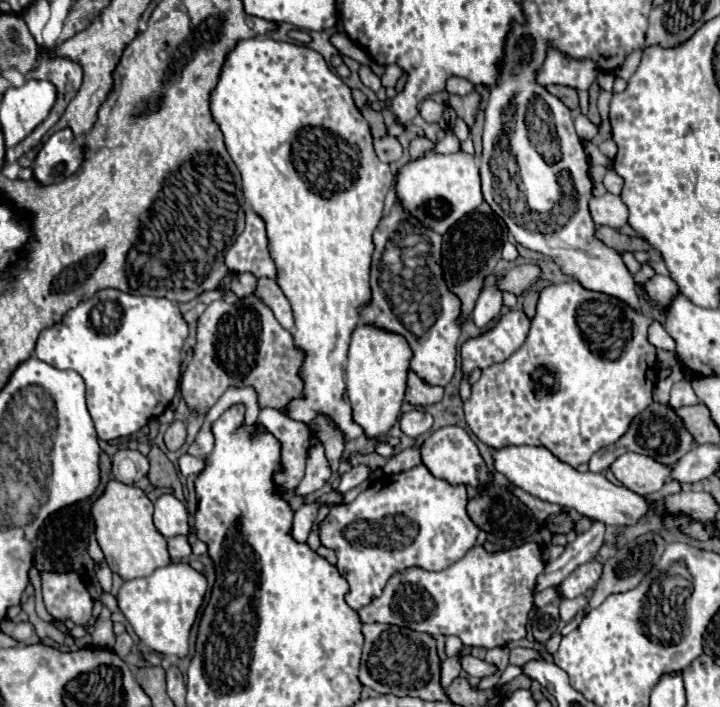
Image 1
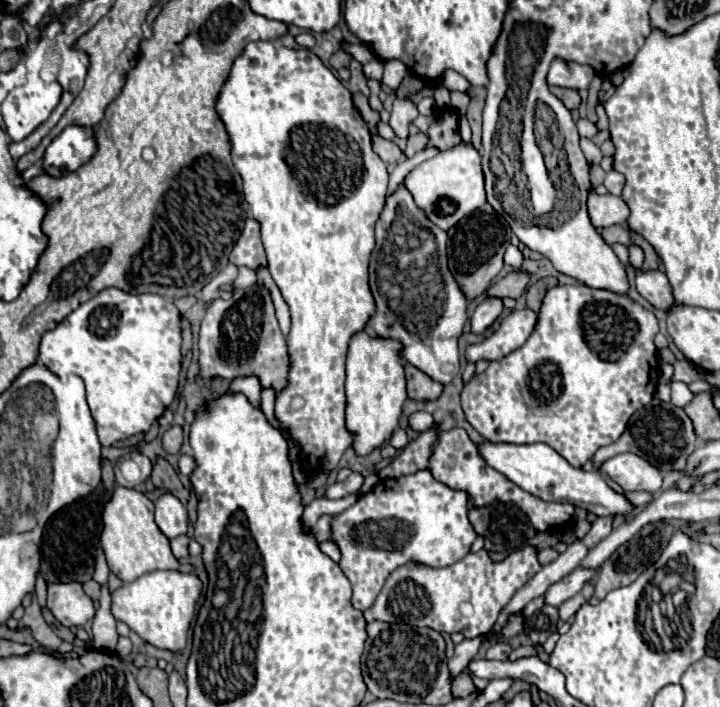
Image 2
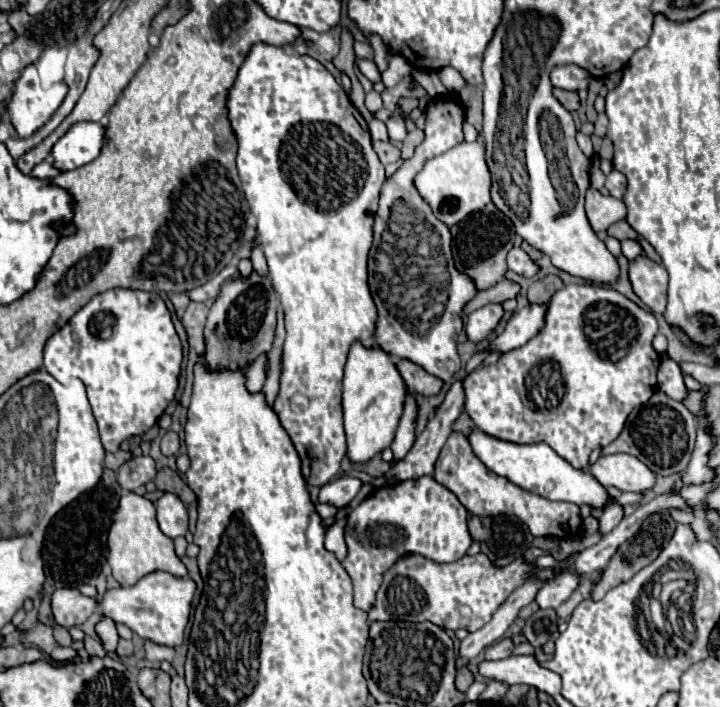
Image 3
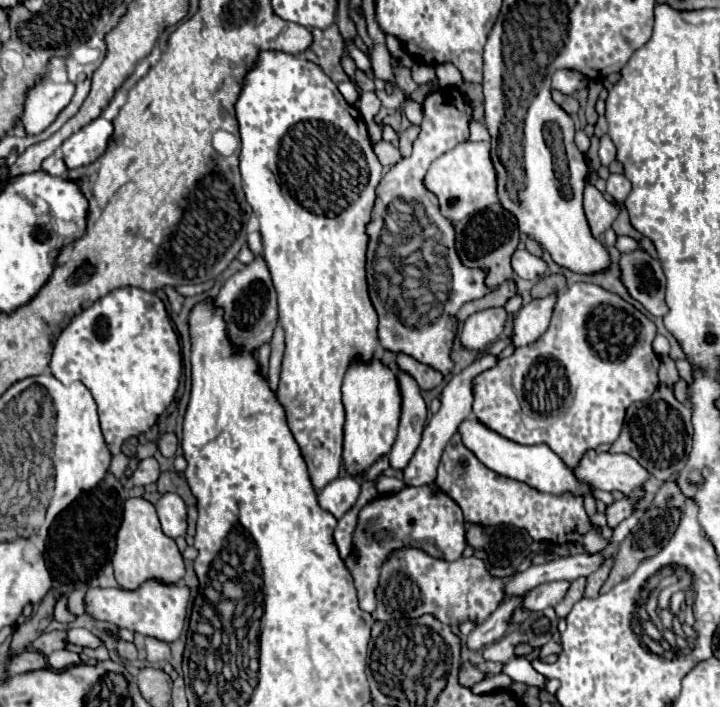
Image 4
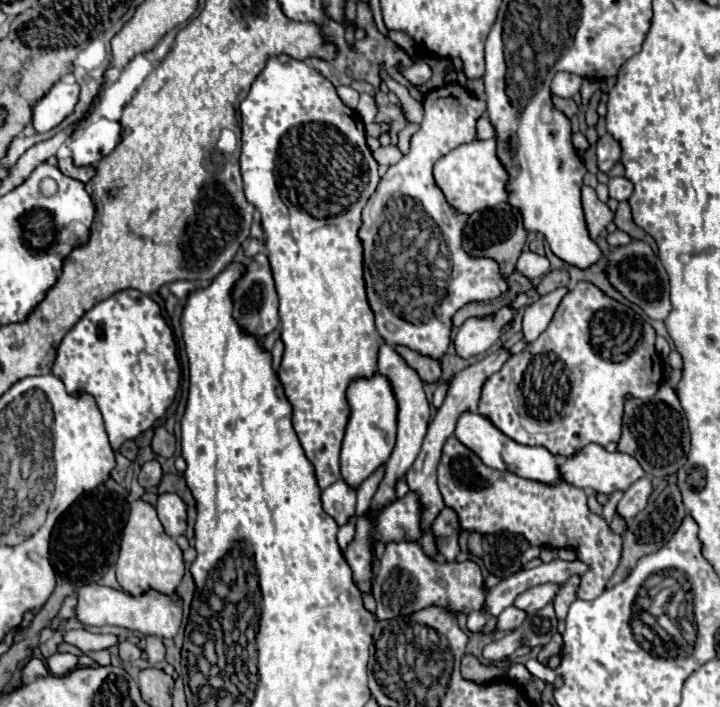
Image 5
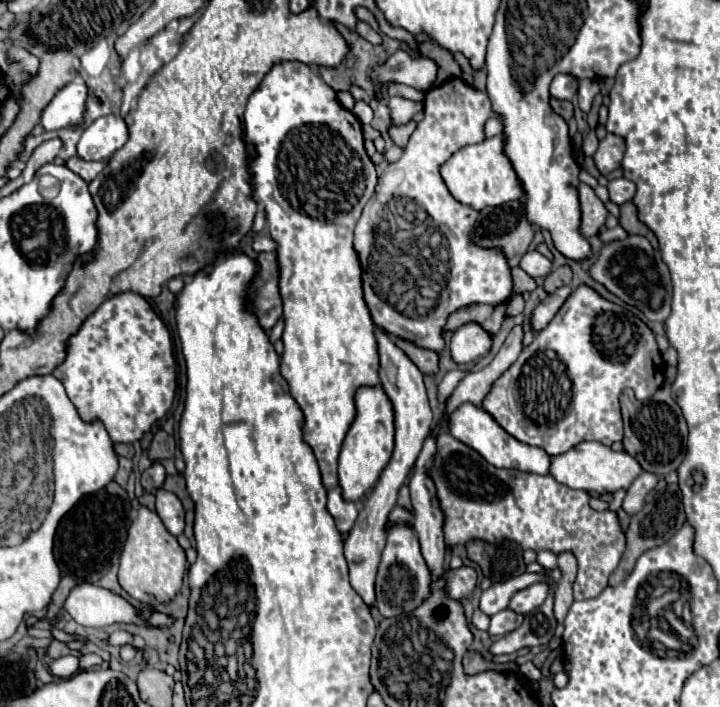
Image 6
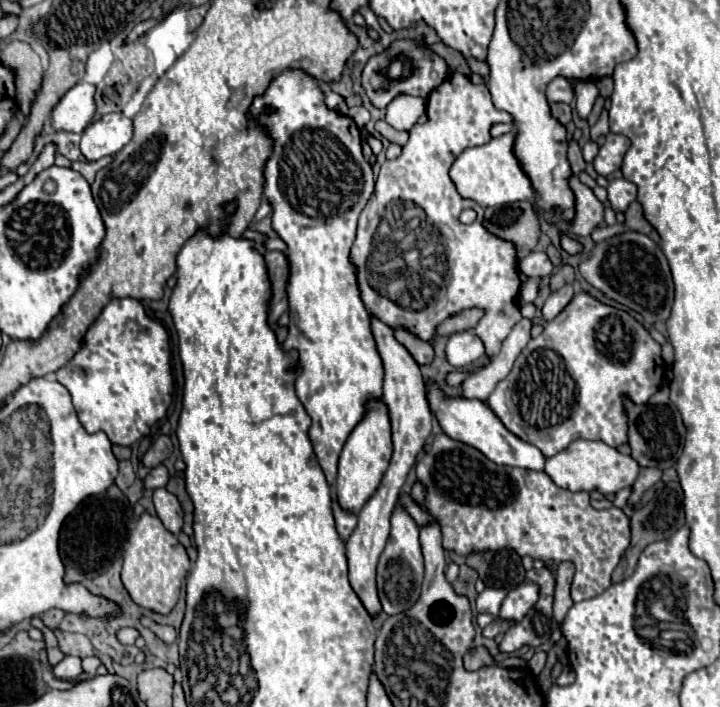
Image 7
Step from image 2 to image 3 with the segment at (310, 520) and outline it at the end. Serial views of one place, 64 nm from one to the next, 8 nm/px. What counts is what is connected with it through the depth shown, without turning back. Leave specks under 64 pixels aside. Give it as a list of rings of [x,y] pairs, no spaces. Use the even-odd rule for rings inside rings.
[[[316,502],[316,504],[314,504],[314,508],[316,508],[316,514],[318,514],[320,518],[328,518],[328,516],[338,516],[340,512],[344,512],[344,510],[348,508],[348,504],[346,504],[346,506],[342,506],[342,508],[338,508],[338,506],[332,506],[332,504]]]

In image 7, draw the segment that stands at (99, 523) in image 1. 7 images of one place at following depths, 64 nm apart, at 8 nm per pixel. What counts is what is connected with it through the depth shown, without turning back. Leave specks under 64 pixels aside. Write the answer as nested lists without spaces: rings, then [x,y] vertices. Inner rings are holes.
[[[144,512],[128,536],[128,546],[124,552],[124,566],[122,566],[122,584],[132,596],[132,600],[142,608],[168,614],[178,600],[182,580],[188,568],[190,560],[178,538],[164,528],[158,516]]]

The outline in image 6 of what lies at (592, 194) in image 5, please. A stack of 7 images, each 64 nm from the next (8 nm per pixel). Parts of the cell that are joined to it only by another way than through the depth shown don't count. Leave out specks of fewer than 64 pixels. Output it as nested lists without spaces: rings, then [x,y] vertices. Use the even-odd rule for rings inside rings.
[[[580,184],[578,190],[580,190],[580,208],[582,208],[582,234],[590,238],[596,236],[604,226],[608,218],[608,210],[590,186]]]

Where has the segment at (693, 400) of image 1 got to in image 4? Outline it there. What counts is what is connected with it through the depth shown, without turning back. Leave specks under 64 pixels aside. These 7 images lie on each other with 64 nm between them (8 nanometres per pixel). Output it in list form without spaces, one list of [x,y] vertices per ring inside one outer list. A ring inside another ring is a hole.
[[[662,358],[660,362],[660,370],[658,370],[658,376],[660,376],[660,384],[664,384],[666,388],[674,388],[674,384],[680,380],[680,374],[678,374],[678,368],[676,368],[676,362],[672,358]]]

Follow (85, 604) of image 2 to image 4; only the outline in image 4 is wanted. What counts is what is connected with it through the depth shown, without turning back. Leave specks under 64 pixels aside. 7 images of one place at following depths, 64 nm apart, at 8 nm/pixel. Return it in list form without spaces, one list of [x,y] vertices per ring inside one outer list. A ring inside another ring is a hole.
[[[60,596],[60,598],[56,600],[54,618],[56,618],[58,622],[72,622],[72,620],[76,620],[76,616],[68,610],[68,598],[66,598],[66,596]]]

